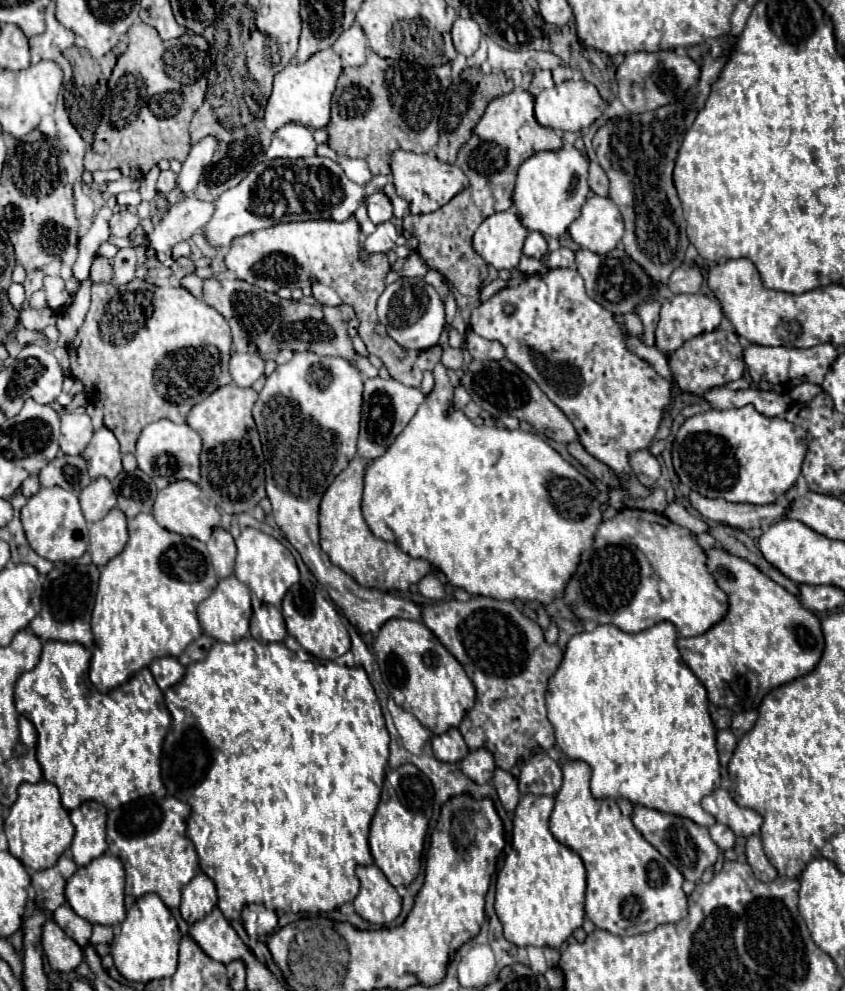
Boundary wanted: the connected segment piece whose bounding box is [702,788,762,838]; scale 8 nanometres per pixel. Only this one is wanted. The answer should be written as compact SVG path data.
M718 788L710 796L706 796L702 800L702 808L710 812L716 818L716 822L730 826L738 838L760 834L762 816L752 808L738 806L724 788Z

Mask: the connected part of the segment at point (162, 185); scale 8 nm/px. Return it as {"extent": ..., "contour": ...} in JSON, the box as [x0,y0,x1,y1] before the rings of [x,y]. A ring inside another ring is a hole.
{"extent":[156,170,176,194],"contour":[[[172,170],[160,172],[160,178],[158,178],[158,182],[156,182],[156,188],[158,188],[158,192],[162,192],[162,194],[168,194],[170,190],[174,190],[174,188],[176,188],[176,174],[174,174]]]}

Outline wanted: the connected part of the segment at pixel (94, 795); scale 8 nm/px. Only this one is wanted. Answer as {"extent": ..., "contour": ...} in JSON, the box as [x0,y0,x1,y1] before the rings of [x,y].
{"extent":[16,642,172,810],"contour":[[[46,642],[40,662],[16,682],[16,710],[28,718],[38,732],[36,758],[44,780],[58,786],[66,810],[74,810],[86,800],[100,802],[108,810],[114,810],[134,798],[166,796],[166,788],[160,780],[160,752],[172,716],[166,710],[162,690],[154,682],[150,670],[142,668],[126,684],[102,694],[88,678],[88,662],[90,652],[78,642]]]}

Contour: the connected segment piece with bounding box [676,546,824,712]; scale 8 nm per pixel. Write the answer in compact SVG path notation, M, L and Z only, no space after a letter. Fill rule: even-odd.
M720 546L704 550L706 568L716 580L718 588L728 596L728 612L726 616L714 624L708 632L690 638L678 637L676 646L688 668L698 676L708 692L708 700L716 706L730 708L732 712L744 712L758 708L764 694L776 686L782 686L794 678L800 678L814 670L822 656L824 638L820 630L820 620L816 614L806 610L796 596L792 596L786 588L764 576L754 564L744 558L738 558L726 552Z

